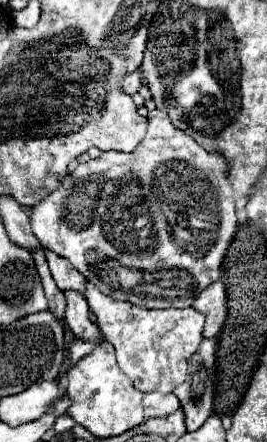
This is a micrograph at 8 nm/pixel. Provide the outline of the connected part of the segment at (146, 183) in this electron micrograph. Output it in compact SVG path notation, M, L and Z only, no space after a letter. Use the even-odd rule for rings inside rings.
M150 110L148 112L148 132L146 138L138 144L138 148L130 154L124 152L102 152L100 158L90 160L86 164L80 164L64 182L62 186L50 194L46 200L42 200L40 204L36 204L32 208L32 232L34 236L40 240L40 244L52 252L56 252L62 258L68 258L72 262L72 266L86 276L88 282L92 282L98 290L102 290L104 294L110 294L114 300L126 300L134 306L142 306L142 308L188 308L194 302L194 296L198 296L198 292L202 292L202 288L210 286L212 282L220 280L220 272L222 272L222 260L226 256L226 250L236 234L238 228L238 220L236 220L236 202L234 202L234 192L230 188L230 184L226 184L226 160L222 160L222 156L218 156L216 152L210 154L206 152L194 138L186 136L182 130L178 130L176 126L172 126L170 118L166 116L164 110ZM142 270L142 278L134 278L134 272Z

